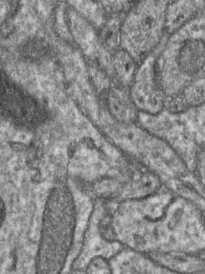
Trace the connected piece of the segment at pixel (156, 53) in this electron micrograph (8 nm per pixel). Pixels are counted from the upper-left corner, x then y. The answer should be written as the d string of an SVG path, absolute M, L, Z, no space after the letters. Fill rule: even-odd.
M165 32L156 47L138 65L134 80L128 88L130 99L138 111L155 115L165 107L165 96L157 84L157 62L169 36Z

